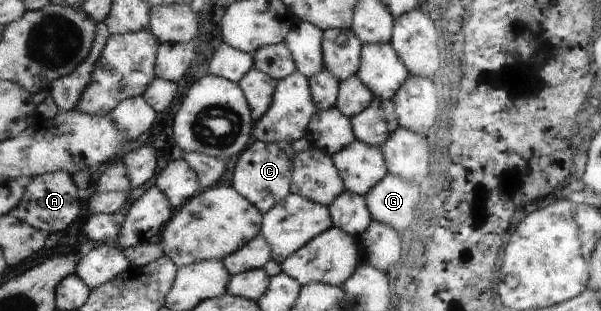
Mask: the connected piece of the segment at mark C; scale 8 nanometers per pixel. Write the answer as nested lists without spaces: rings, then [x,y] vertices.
[[[254,141],[250,143],[238,158],[234,172],[232,172],[231,186],[238,194],[249,199],[264,216],[274,205],[285,200],[292,192],[293,164],[296,151],[291,143],[265,143]]]

